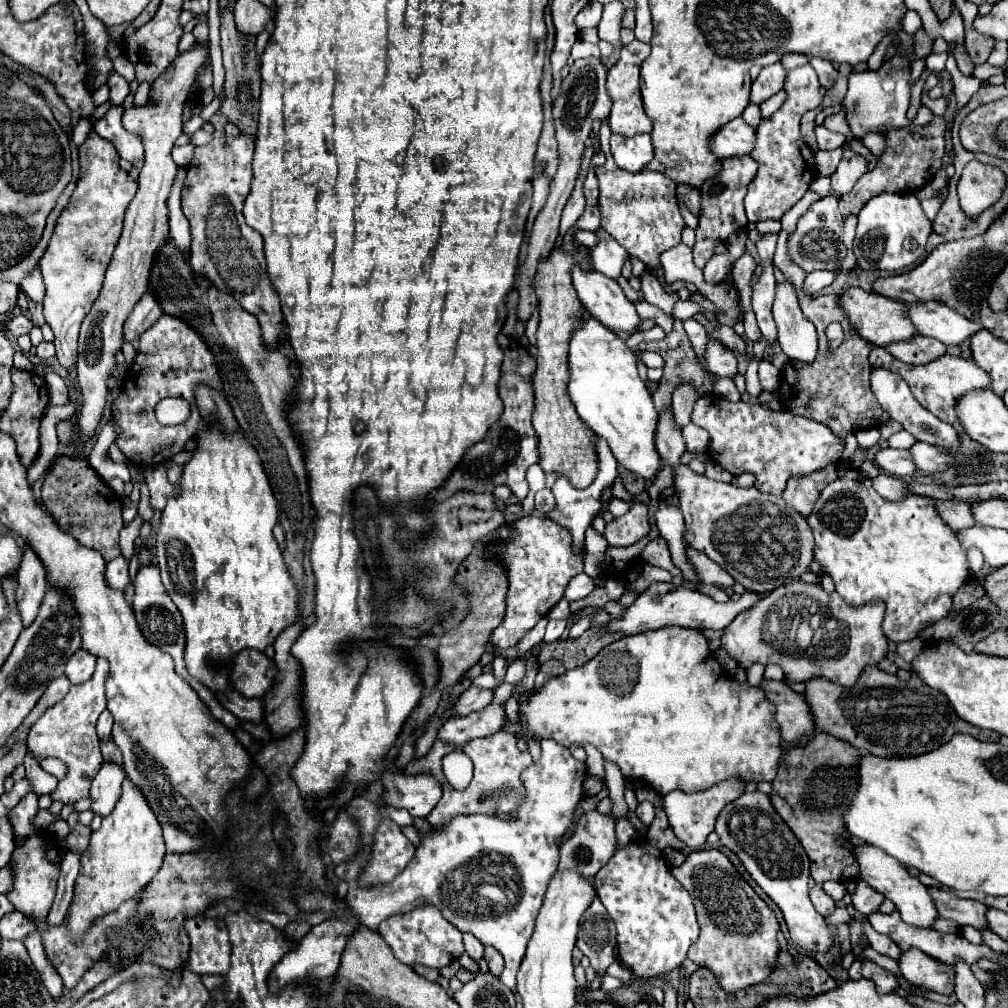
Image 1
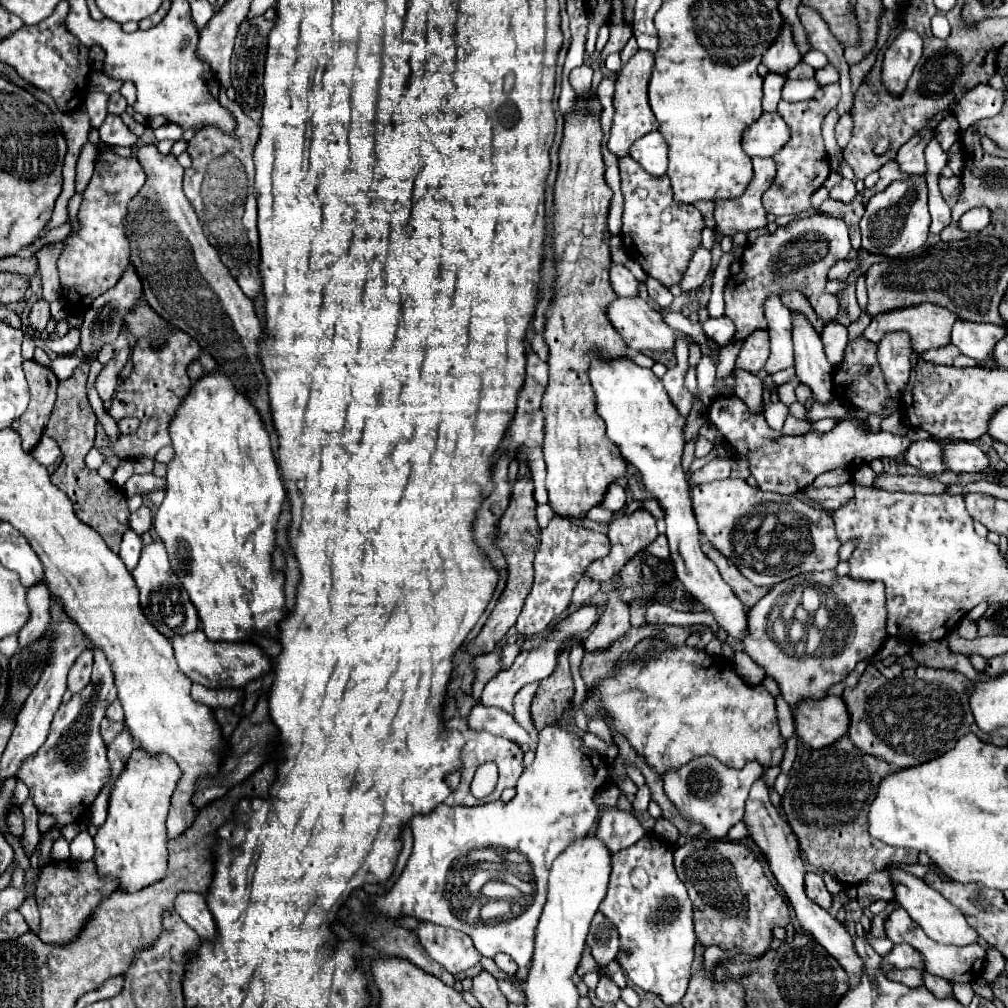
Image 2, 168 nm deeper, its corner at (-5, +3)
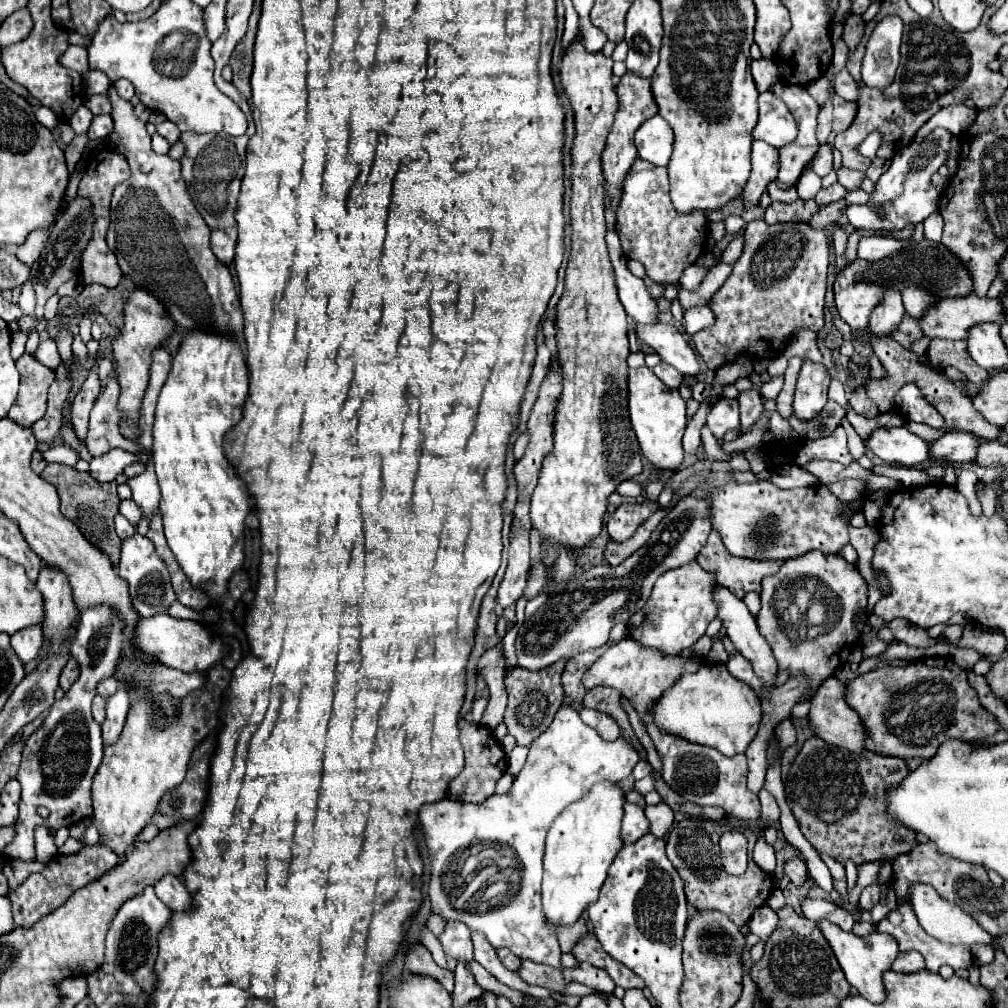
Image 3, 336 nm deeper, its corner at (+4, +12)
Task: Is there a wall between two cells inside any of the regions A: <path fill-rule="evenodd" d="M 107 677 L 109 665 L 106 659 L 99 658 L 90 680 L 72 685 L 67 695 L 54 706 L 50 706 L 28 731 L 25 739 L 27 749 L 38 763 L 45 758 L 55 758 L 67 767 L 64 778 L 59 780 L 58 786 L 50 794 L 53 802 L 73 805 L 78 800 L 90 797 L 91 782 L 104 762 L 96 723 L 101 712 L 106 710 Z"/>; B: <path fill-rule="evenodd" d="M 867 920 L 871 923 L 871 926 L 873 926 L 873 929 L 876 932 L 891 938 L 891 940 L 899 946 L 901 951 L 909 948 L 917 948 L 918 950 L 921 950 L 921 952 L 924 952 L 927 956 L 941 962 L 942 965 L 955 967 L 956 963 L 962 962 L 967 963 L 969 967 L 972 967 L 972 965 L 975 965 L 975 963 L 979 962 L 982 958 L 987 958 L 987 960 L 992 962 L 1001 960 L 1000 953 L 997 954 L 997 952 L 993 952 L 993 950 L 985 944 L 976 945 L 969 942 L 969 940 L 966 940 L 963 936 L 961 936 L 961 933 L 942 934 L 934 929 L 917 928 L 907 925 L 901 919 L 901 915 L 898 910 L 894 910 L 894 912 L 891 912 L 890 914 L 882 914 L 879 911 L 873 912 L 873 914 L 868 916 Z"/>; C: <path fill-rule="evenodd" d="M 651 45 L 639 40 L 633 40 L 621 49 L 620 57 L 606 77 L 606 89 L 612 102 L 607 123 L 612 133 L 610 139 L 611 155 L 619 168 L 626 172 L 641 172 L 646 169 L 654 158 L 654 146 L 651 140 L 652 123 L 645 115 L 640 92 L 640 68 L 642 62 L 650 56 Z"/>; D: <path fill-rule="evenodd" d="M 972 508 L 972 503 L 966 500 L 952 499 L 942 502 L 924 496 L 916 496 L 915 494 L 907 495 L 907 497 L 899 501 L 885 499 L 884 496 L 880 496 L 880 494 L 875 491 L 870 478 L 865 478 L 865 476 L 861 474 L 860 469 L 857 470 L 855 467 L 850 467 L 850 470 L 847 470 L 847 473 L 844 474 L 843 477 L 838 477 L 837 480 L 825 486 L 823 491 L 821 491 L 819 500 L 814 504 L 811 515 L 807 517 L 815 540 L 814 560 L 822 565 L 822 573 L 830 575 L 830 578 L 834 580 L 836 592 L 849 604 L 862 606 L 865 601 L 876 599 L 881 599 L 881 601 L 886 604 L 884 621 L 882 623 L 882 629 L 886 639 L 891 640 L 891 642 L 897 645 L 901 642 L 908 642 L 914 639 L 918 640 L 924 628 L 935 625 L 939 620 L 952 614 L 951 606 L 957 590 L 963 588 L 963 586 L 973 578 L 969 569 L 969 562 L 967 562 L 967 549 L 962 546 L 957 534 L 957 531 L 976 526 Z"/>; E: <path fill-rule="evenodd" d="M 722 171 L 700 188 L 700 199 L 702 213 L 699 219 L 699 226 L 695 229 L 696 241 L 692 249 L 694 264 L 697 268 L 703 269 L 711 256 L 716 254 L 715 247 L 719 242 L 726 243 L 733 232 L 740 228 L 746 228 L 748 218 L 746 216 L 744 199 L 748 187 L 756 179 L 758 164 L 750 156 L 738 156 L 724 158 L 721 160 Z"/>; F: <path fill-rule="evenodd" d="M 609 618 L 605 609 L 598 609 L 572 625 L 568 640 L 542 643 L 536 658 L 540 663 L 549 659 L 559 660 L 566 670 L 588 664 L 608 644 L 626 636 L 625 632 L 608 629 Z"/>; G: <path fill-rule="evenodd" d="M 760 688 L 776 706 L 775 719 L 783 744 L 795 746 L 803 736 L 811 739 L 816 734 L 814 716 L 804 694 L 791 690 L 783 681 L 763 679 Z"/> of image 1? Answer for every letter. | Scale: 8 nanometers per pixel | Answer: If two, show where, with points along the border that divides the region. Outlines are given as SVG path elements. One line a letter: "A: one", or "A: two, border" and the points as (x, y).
A: one
B: one
C: two, border (649, 133), (644, 132), (630, 137), (624, 137), (617, 133), (612, 134)
D: two, border (934, 499), (933, 503), (939, 515), (956, 531)
E: one
F: two, border (597, 612), (590, 620), (588, 626), (577, 637), (569, 639)
G: one

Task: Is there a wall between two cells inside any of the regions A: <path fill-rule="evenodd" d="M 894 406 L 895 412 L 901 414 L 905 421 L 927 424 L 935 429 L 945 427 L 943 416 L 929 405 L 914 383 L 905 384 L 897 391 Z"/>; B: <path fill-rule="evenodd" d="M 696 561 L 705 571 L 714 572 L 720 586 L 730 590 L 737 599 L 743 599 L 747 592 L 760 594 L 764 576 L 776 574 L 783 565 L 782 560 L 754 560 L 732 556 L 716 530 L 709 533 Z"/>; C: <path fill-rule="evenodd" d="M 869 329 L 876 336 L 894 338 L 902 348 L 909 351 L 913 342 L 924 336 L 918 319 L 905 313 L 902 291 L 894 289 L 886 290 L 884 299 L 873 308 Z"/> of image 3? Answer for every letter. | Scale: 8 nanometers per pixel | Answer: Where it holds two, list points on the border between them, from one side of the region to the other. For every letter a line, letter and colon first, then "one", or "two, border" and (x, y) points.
A: one
B: one
C: two, border (906, 313), (897, 325), (890, 336)

